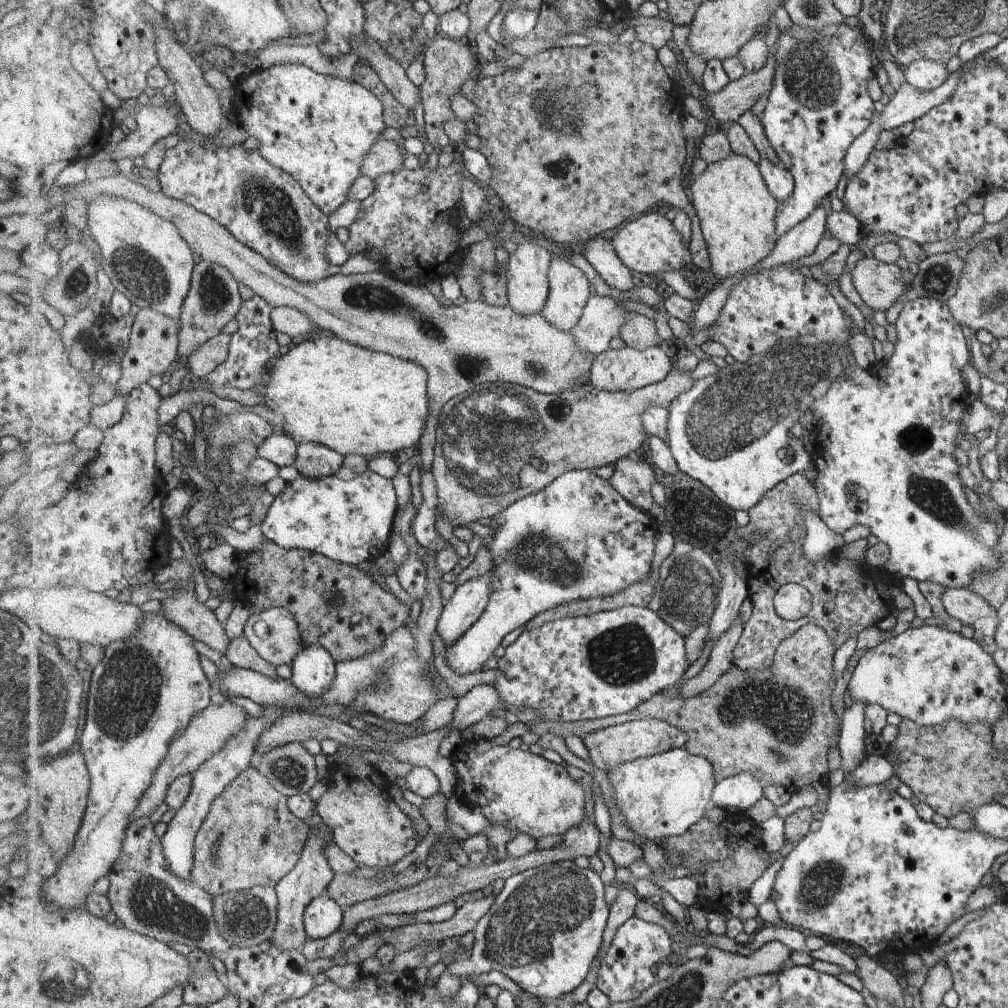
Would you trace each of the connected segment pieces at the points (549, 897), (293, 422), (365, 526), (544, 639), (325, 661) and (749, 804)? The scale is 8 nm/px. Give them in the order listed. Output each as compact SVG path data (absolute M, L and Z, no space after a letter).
M563 861L526 870L506 879L493 908L473 931L468 955L452 963L446 962L446 972L464 977L497 970L538 998L552 998L554 1001L561 999L565 994L573 992L579 984L584 984L585 976L589 974L591 964L601 950L610 910L605 900L604 885L591 868L581 869L577 864Z
M333 334L285 349L272 363L261 390L264 403L279 417L283 430L291 438L299 444L323 444L344 457L361 455L373 459L378 455L401 455L402 450L413 452L413 446L420 442L428 426L428 372L423 366L392 354L351 344Z
M367 471L346 481L337 476L286 482L260 529L263 536L286 549L305 548L345 564L373 562L390 550L398 494L394 480Z
M627 606L613 611L604 611L592 616L583 617L563 617L562 620L555 620L545 624L542 628L537 630L526 630L521 636L505 649L505 654L499 659L497 669L497 682L494 685L499 690L499 696L506 706L513 706L516 708L532 708L540 713L553 726L555 723L562 722L579 722L583 720L597 720L599 718L607 718L607 716L617 716L617 714L625 714L635 710L637 706L641 706L643 702L651 700L663 692L669 686L677 684L685 672L689 668L687 662L687 650L685 650L685 637L681 635L675 628L672 628L667 621L662 620L649 607Z
M323 644L305 645L292 662L293 684L307 698L327 694L337 678L337 660Z
M742 774L716 783L711 801L727 812L749 810L763 798L763 786L753 774Z

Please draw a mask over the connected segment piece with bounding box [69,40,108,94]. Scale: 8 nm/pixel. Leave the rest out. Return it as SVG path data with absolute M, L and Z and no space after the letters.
M76 40L74 46L75 48L72 47L69 51L71 65L75 66L77 72L101 94L104 89L108 88L108 80L98 69L93 48L91 48L91 45L86 40L81 42Z

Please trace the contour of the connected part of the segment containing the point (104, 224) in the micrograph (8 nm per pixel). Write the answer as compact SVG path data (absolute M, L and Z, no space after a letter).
M101 194L87 205L90 236L101 248L101 268L114 289L124 294L136 310L149 307L181 320L196 264L193 249L177 225L121 196Z

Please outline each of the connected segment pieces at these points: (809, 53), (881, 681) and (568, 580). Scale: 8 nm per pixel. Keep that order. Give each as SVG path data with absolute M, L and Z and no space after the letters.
M842 23L839 25L830 25L820 30L793 26L791 29L788 29L784 36L782 35L773 46L777 60L776 75L773 76L774 86L769 95L768 104L766 105L761 120L766 136L769 138L773 149L780 157L780 161L793 174L794 180L796 181L796 190L792 198L779 204L780 208L778 209L778 216L776 219L779 238L787 232L792 231L792 229L796 228L801 222L804 222L819 206L821 206L821 200L823 200L823 198L830 197L834 194L836 189L839 189L841 176L844 176L844 159L848 155L849 148L852 147L856 139L872 124L872 120L877 119L877 104L873 104L873 100L871 100L871 96L869 96L869 92L867 92L867 84L869 84L869 79L871 78L877 81L877 67L879 67L879 64L877 63L877 56L871 57L871 50L863 45L863 40L866 43L868 38L865 36L860 25L851 28L851 26Z
M925 621L923 626L919 628L908 628L903 633L893 636L893 638L886 639L884 642L881 642L875 648L869 649L863 657L860 658L856 669L853 672L853 676L850 680L848 686L849 694L854 701L862 701L867 705L869 704L878 704L881 708L885 709L887 713L895 713L901 717L911 720L914 724L923 726L923 727L933 727L936 725L941 725L949 720L959 720L964 722L964 724L972 723L986 723L988 726L995 725L997 720L1000 720L1003 710L999 710L999 706L1005 704L1005 686L1003 684L1003 674L997 669L995 662L992 660L992 656L983 649L983 646L974 639L968 640L963 638L960 633L955 633L944 629L943 627L932 623L931 621Z
M576 469L567 472L565 475L559 476L548 488L540 492L533 493L525 498L519 499L516 503L511 504L509 508L505 508L491 518L490 527L493 528L493 534L483 541L483 544L489 548L489 552L493 554L494 568L490 571L493 574L493 592L489 596L488 607L477 620L473 628L469 628L469 632L465 632L465 636L453 646L447 648L446 660L450 667L459 672L459 674L473 674L481 670L485 666L485 662L495 654L495 650L501 646L503 638L507 634L511 634L517 628L524 628L528 622L535 619L536 616L553 608L559 608L563 604L576 601L587 601L589 597L601 597L602 595L616 595L620 591L624 591L626 587L630 587L633 583L643 581L649 577L652 569L652 563L656 556L656 543L660 533L659 522L650 516L647 512L632 506L612 485L610 481L600 478L595 472L588 469Z

